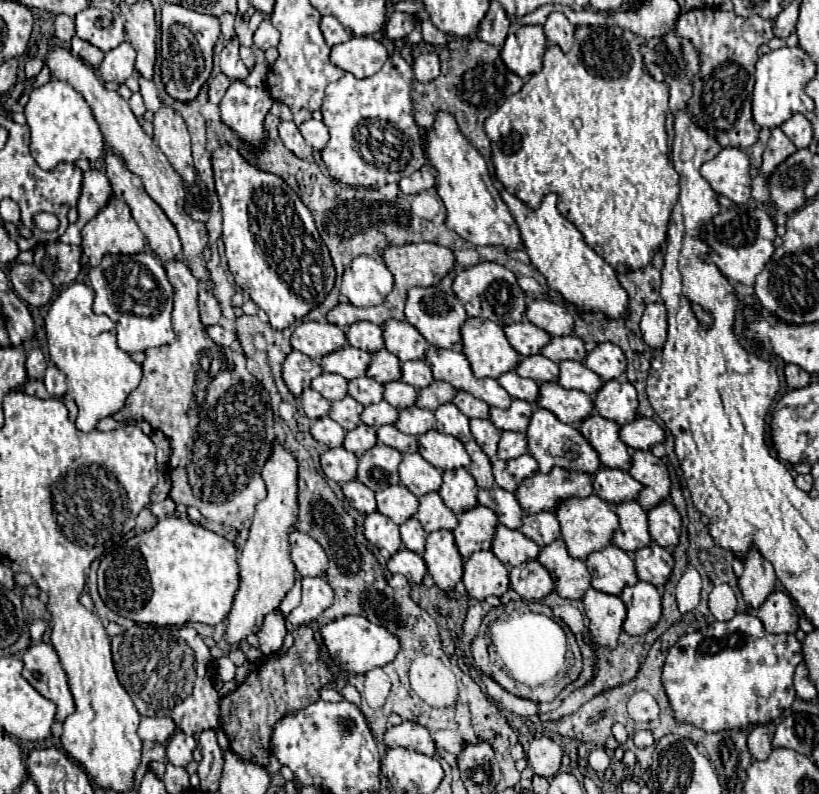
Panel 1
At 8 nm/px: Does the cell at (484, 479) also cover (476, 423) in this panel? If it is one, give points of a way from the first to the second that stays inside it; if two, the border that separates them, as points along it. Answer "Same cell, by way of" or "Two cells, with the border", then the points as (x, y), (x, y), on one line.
Two cells, with the border (473, 439), (475, 439), (475, 442), (477, 442), (477, 444), (481, 447), (481, 450), (483, 450), (483, 452), (492, 461)

